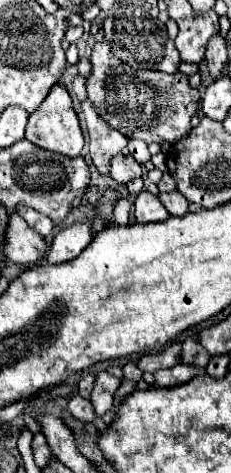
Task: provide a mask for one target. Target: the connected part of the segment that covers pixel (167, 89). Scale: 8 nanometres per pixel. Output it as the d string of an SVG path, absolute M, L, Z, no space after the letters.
M106 41L94 45L90 63L92 71L86 79L88 99L92 101L96 113L128 139L142 139L146 143L174 143L192 129L190 119L198 111L200 93L198 89L190 89L186 75L168 75L148 69L134 71L130 65L112 55L112 47Z

